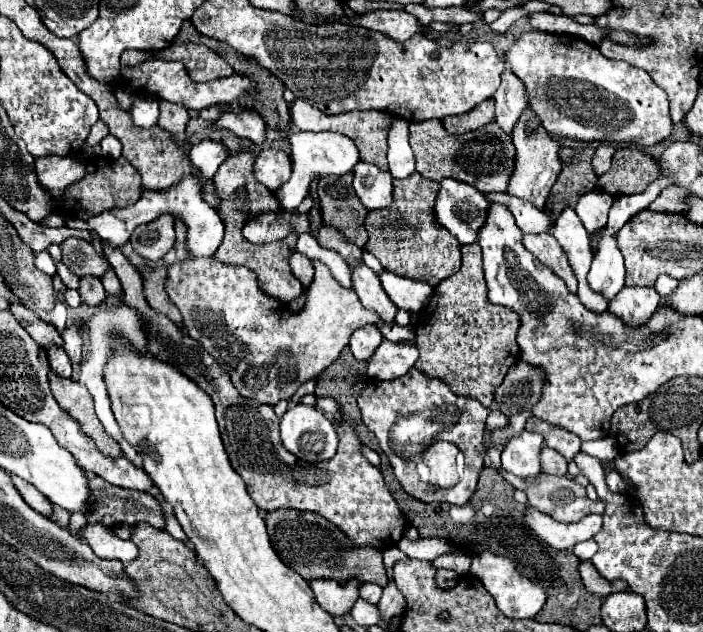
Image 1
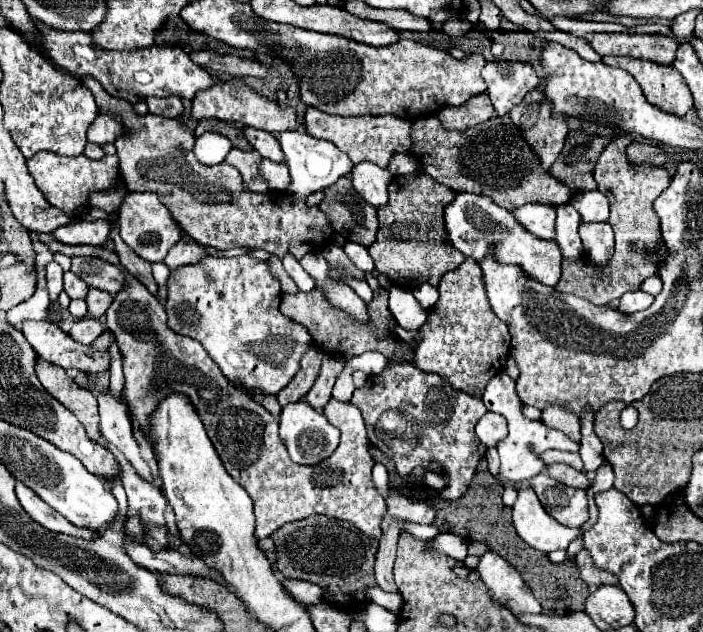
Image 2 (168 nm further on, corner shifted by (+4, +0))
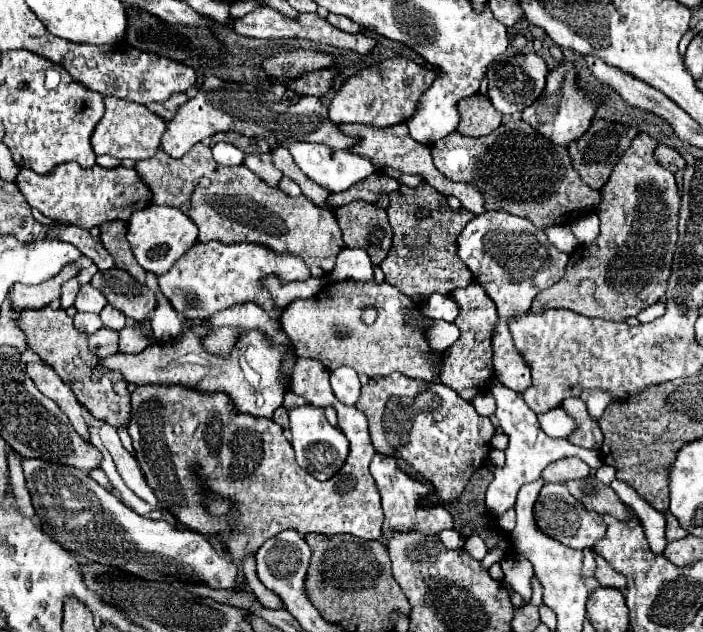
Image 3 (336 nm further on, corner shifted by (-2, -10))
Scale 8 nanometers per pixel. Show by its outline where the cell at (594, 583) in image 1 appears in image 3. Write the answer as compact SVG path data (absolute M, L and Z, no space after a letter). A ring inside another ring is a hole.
M596 556L594 578L598 580L600 586L610 586L610 588L618 588L618 590L622 590L626 586L626 578L620 572L616 572L602 556Z

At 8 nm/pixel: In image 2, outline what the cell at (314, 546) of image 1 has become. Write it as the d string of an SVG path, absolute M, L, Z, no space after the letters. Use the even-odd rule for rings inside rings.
M310 516L300 522L288 522L272 536L276 546L276 568L284 578L298 578L318 584L324 590L328 604L348 614L360 612L366 604L366 590L378 586L374 580L374 560L378 540L358 532L348 522L338 522L326 516Z

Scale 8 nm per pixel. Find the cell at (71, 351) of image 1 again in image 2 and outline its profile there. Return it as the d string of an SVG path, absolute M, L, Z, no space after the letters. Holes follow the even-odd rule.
M82 318L82 320L76 320L72 330L68 332L76 342L80 344L92 344L100 334L104 332L104 326L100 320L96 318Z

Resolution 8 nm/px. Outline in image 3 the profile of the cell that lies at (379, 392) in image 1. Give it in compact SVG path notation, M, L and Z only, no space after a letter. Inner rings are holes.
M400 372L370 378L370 382L362 386L356 408L368 418L376 452L406 460L418 474L434 484L442 502L460 498L472 474L488 458L490 438L496 432L492 420L480 416L474 404L460 398L452 388L440 386L440 382L412 380Z

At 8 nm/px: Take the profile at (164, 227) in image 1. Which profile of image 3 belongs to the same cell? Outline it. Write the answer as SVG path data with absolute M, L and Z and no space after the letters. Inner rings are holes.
M146 206L144 210L136 210L136 214L132 214L132 218L128 220L128 242L138 264L146 272L154 272L158 276L166 274L172 264L196 244L196 236L198 230L194 222L190 222L190 218L182 210L168 206Z

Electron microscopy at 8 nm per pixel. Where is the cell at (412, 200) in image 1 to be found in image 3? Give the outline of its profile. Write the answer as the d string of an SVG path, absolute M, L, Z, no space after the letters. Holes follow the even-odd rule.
M420 184L416 188L402 186L398 192L392 192L386 212L394 236L392 248L380 268L388 284L396 286L416 304L422 304L422 300L434 292L450 294L452 290L464 288L472 282L472 272L456 254L456 238L474 216L472 212L464 208L452 210L446 204L446 198L428 184Z

